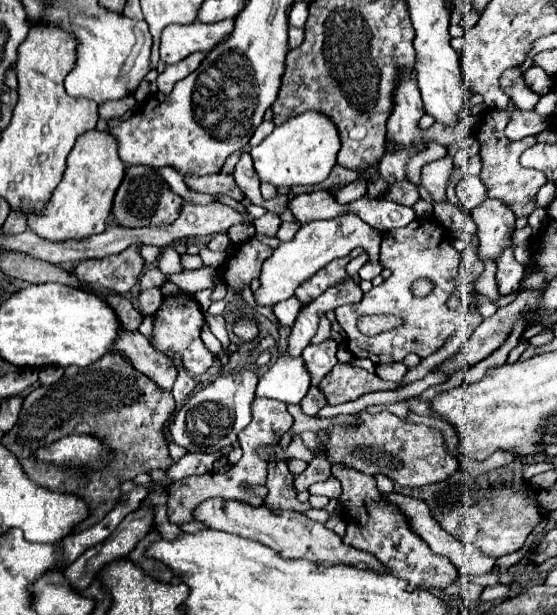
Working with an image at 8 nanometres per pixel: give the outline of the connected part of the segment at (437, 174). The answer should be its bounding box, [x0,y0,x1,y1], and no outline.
[422,156,452,200]

